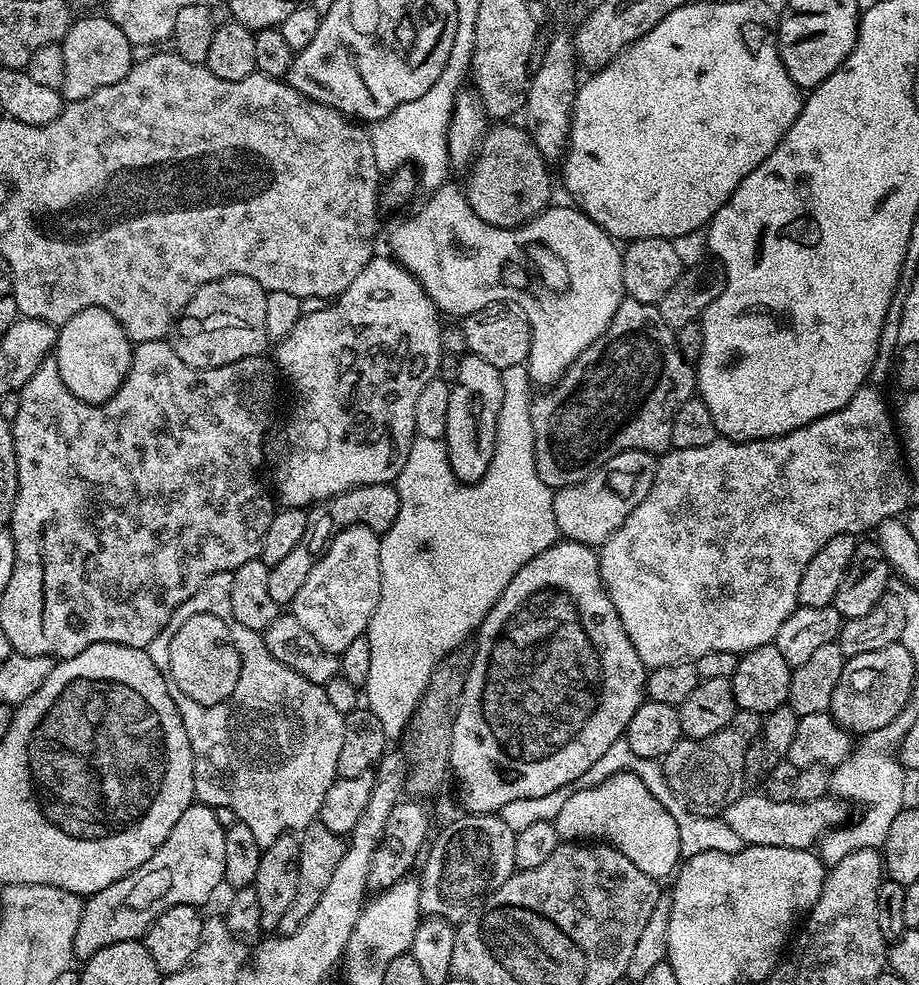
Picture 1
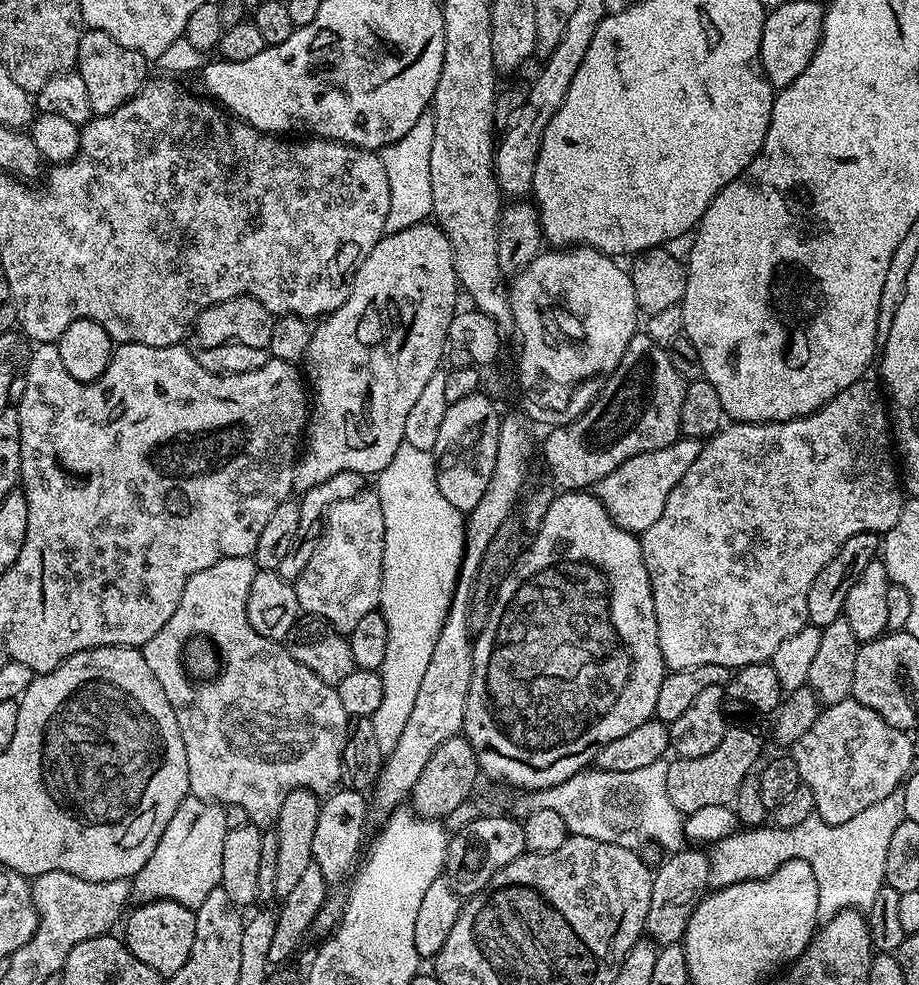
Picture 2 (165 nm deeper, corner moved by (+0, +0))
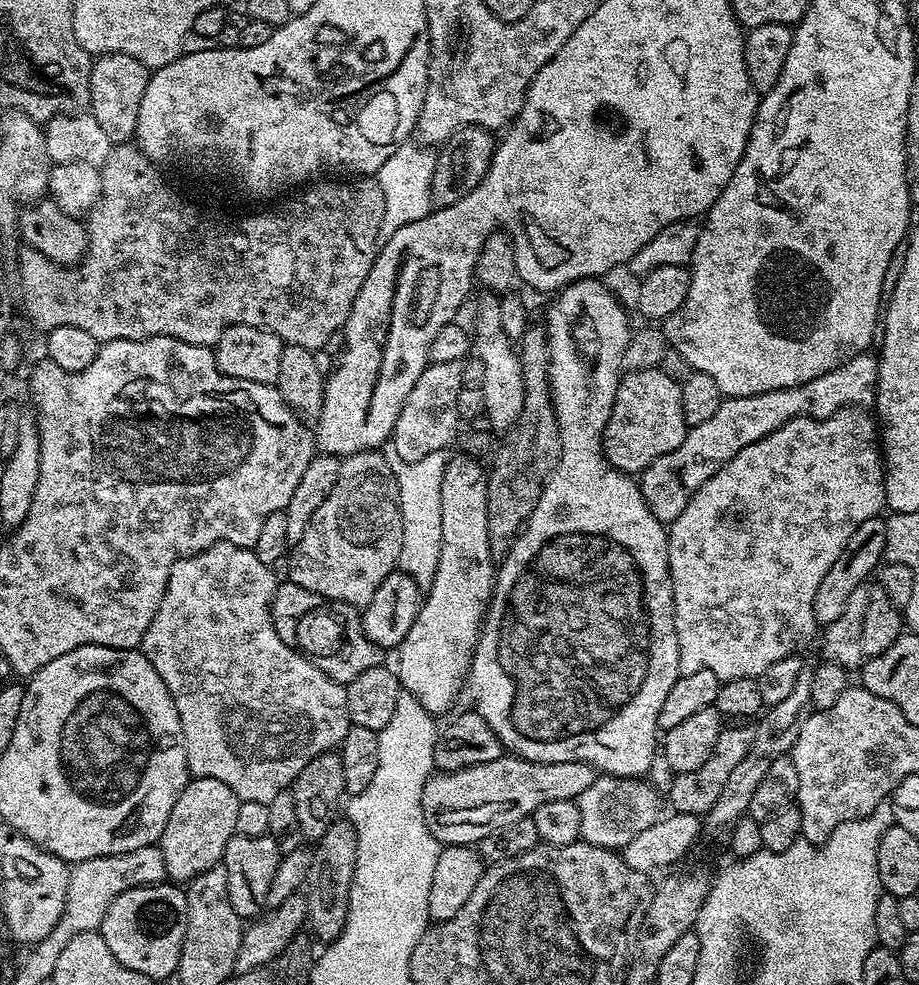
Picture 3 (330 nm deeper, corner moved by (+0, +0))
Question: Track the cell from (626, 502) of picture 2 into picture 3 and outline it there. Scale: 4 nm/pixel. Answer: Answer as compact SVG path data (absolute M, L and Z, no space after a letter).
M867 351L818 378L810 378L810 382L802 386L721 399L718 411L707 422L698 422L698 426L689 428L686 438L682 438L682 446L670 450L670 454L662 454L662 458L654 458L654 462L639 473L640 493L646 506L650 506L650 514L665 526L671 524L682 510L686 510L686 502L694 498L702 482L726 466L738 450L746 450L746 446L766 438L766 434L794 418L813 416L816 420L824 420L840 408L871 405L876 398L879 365L879 359Z

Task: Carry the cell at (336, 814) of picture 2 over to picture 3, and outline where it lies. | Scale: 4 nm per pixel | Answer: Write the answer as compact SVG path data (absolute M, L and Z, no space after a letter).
M337 818L322 834L320 840L315 841L312 848L312 865L308 871L308 883L306 885L306 899L308 901L308 924L310 932L317 941L331 942L337 940L348 921L348 899L354 882L354 870L358 858L358 838L354 826L347 819Z

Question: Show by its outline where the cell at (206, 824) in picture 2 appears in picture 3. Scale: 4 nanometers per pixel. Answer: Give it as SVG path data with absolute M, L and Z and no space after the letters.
M197 776L189 779L178 802L174 802L174 810L170 810L170 818L158 841L158 847L166 858L166 870L173 881L193 880L198 874L210 870L214 865L223 861L226 842L230 842L230 838L237 835L236 823L240 802L241 800L236 797L234 790L230 790L230 786L226 786L226 782L218 782L218 778Z

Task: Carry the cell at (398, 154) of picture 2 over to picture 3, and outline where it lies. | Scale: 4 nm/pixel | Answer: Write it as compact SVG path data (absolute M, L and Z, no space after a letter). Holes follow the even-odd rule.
M405 142L382 162L379 172L374 179L380 185L382 198L386 202L386 214L382 214L380 227L381 241L389 240L394 230L402 230L410 222L418 222L433 211L434 205L430 194L430 182L434 178L436 152L431 147L419 142ZM413 143L413 144L412 144Z

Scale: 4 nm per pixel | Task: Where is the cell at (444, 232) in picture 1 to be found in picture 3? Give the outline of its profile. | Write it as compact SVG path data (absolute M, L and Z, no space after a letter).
M600 278L591 280L576 280L573 284L559 289L551 297L552 305L548 308L548 324L546 323L546 331L548 334L548 349L550 350L550 362L548 363L548 385L552 388L552 405L556 411L556 421L558 422L558 430L560 431L560 441L562 442L562 452L560 461L555 470L548 475L548 480L544 483L542 490L542 498L538 498L538 506L532 512L528 523L524 525L516 541L512 543L512 548L507 556L503 557L502 563L499 565L496 574L496 586L492 593L492 599L488 605L488 610L484 618L483 625L480 630L480 638L476 641L476 650L472 653L472 667L470 669L470 688L472 684L472 696L476 699L474 710L482 718L486 718L486 722L490 726L490 730L494 730L494 734L498 734L498 738L504 743L505 749L511 755L521 756L524 760L533 760L534 762L578 762L584 760L593 768L601 773L610 776L631 776L633 778L647 777L647 772L652 768L652 759L658 756L658 710L662 710L662 702L666 698L666 694L670 694L670 690L674 687L674 682L679 678L680 659L678 658L678 634L674 630L674 598L672 597L672 583L670 582L670 566L668 565L668 530L665 525L660 523L658 518L654 518L654 514L650 514L650 506L646 506L646 502L640 493L640 485L627 472L620 472L609 464L608 459L604 457L602 451L602 437L604 427L612 413L614 406L614 398L616 391L620 385L622 375L622 354L628 345L630 335L630 327L628 328L628 316L624 313L622 305L616 301L616 296L610 289L604 285L605 281Z

